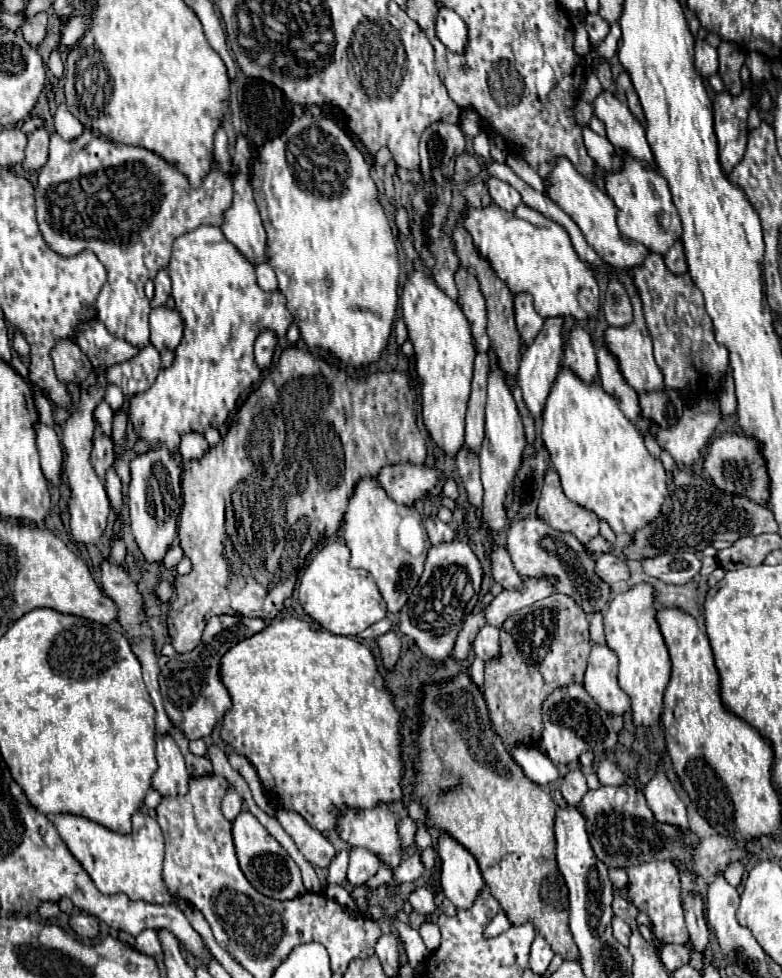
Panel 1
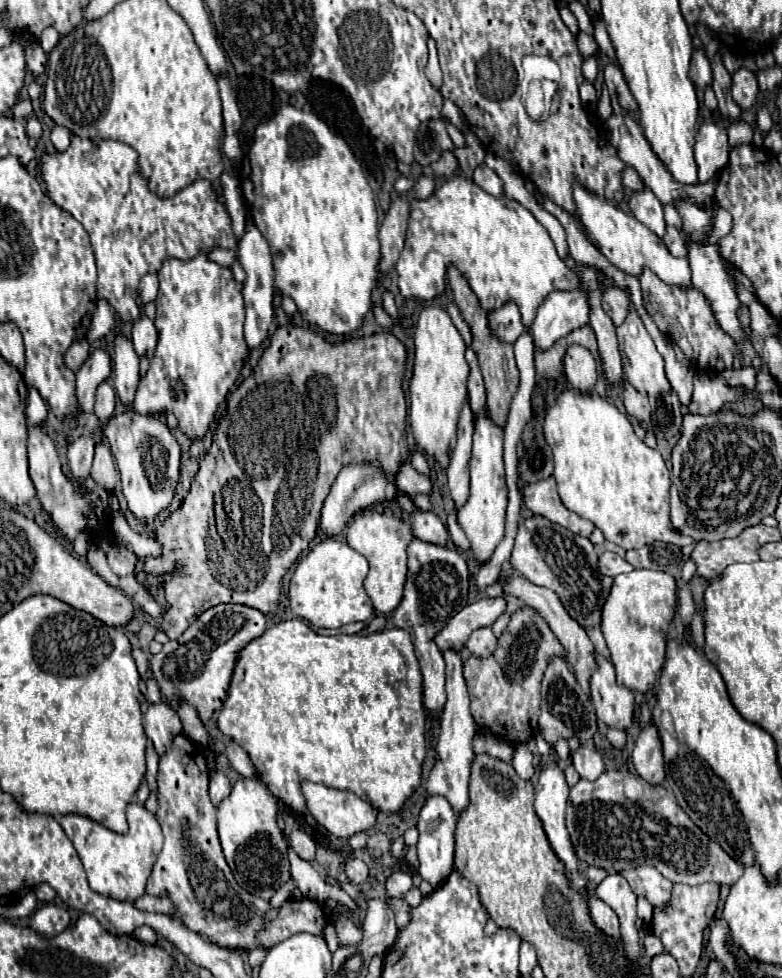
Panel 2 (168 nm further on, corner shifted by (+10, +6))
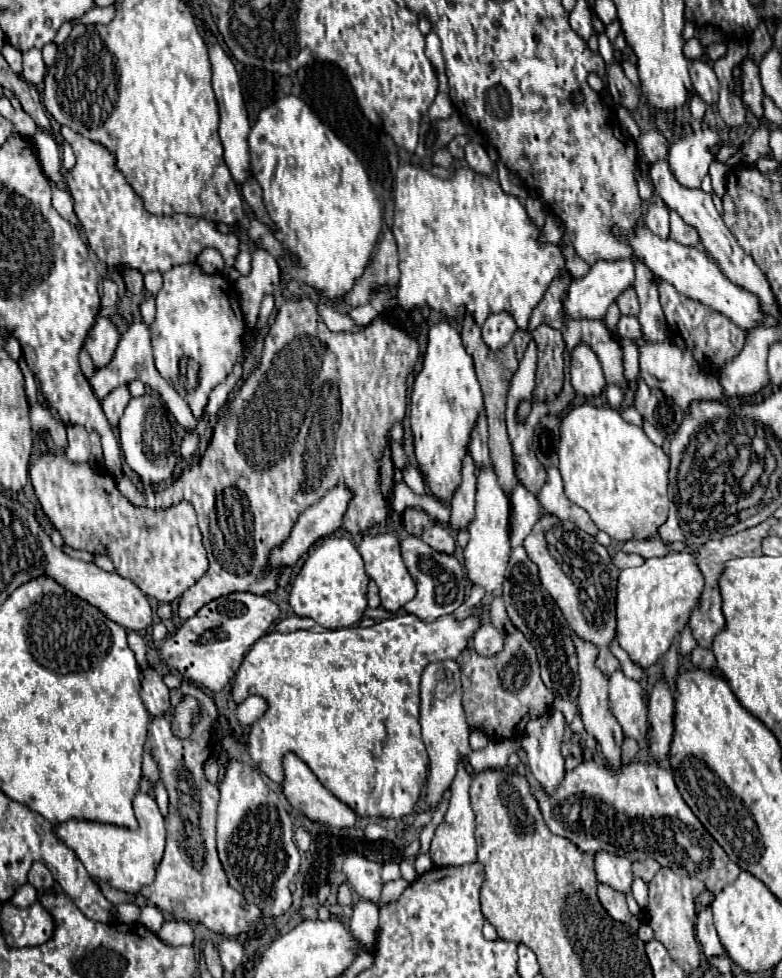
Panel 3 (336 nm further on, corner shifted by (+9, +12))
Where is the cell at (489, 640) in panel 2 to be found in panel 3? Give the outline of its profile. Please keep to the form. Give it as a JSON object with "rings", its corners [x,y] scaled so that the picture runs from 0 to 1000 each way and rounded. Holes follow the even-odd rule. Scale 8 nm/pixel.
{"rings":[[[616,638],[609,648],[606,648],[606,665],[614,671],[632,671],[642,665],[645,661],[645,650],[629,640],[629,638]]]}

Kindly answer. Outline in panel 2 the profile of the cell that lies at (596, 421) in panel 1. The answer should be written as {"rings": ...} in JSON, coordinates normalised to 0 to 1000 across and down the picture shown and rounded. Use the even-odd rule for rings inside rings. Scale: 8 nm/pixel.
{"rings":[[[720,399],[697,419],[694,446],[707,460],[707,487],[717,513],[756,532],[779,554],[799,562],[840,552],[866,558],[889,556],[858,540],[855,481],[845,464],[812,446],[804,427],[786,413],[763,401],[738,401],[735,405],[733,399]]]}

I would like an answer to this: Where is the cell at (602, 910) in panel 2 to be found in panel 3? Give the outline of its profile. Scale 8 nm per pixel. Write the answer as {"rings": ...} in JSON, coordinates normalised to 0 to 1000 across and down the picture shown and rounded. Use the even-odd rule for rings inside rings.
{"rings":[[[765,904],[765,918],[770,922],[770,926],[775,928],[775,933],[793,943],[803,943],[806,941],[806,930],[801,926],[801,918],[795,912],[775,906],[775,904]]]}

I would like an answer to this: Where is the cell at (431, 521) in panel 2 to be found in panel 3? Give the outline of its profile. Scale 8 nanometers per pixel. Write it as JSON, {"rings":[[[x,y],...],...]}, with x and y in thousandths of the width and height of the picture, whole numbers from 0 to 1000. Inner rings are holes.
{"rings":[[[555,536],[550,542],[545,542],[540,546],[540,552],[547,558],[555,558],[555,562],[560,562],[565,566],[581,566],[583,552],[581,552],[578,544],[570,538],[565,538],[565,536]]]}

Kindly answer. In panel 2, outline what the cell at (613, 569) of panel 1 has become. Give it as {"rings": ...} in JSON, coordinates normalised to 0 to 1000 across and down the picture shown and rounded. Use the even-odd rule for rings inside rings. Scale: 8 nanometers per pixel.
{"rings":[[[776,562],[771,566],[766,566],[766,577],[763,579],[766,579],[769,587],[781,589],[781,591],[786,591],[786,589],[792,589],[797,585],[807,585],[809,583],[809,579],[802,573],[797,573],[786,564],[776,564]]]}

